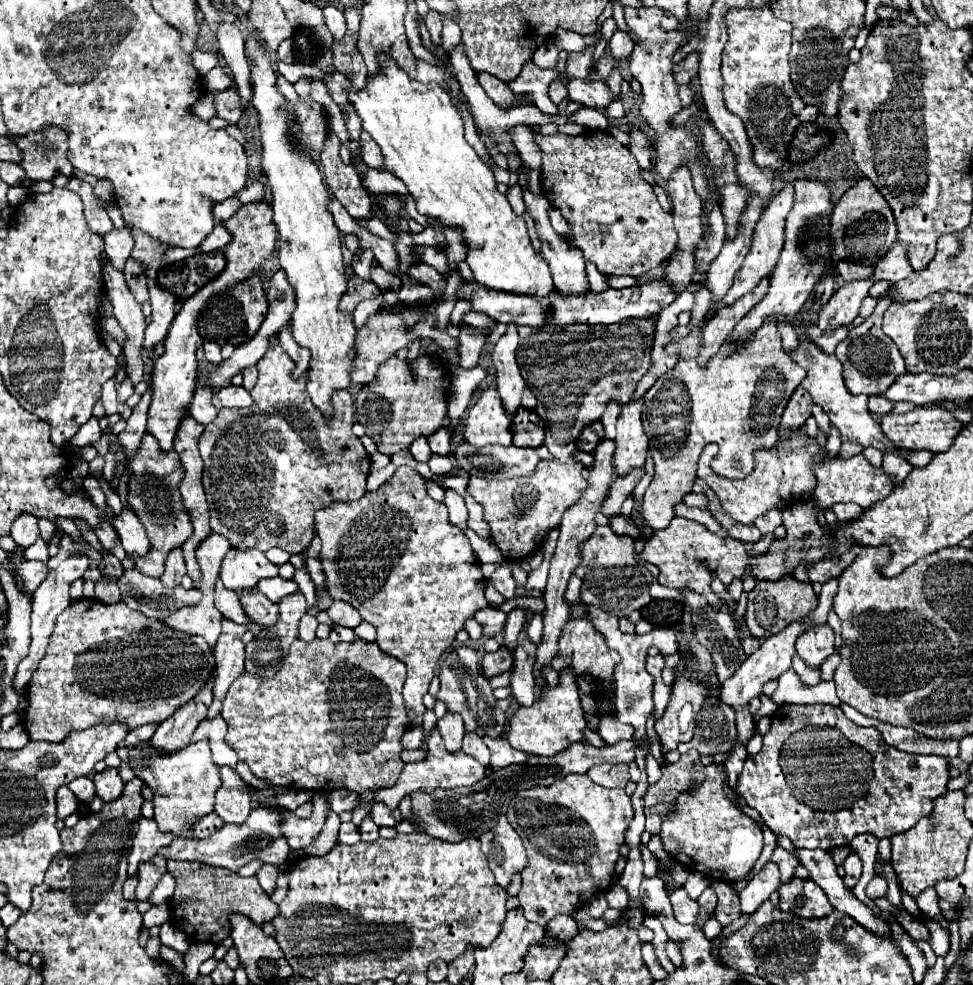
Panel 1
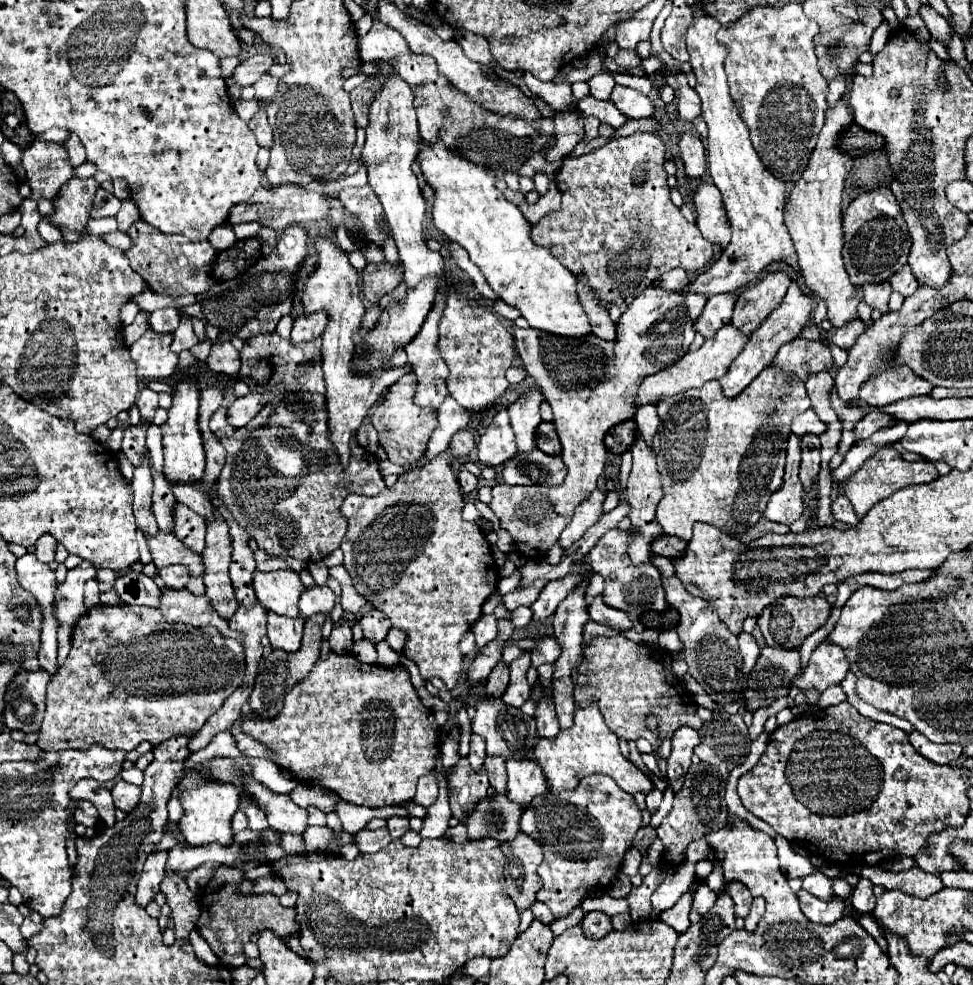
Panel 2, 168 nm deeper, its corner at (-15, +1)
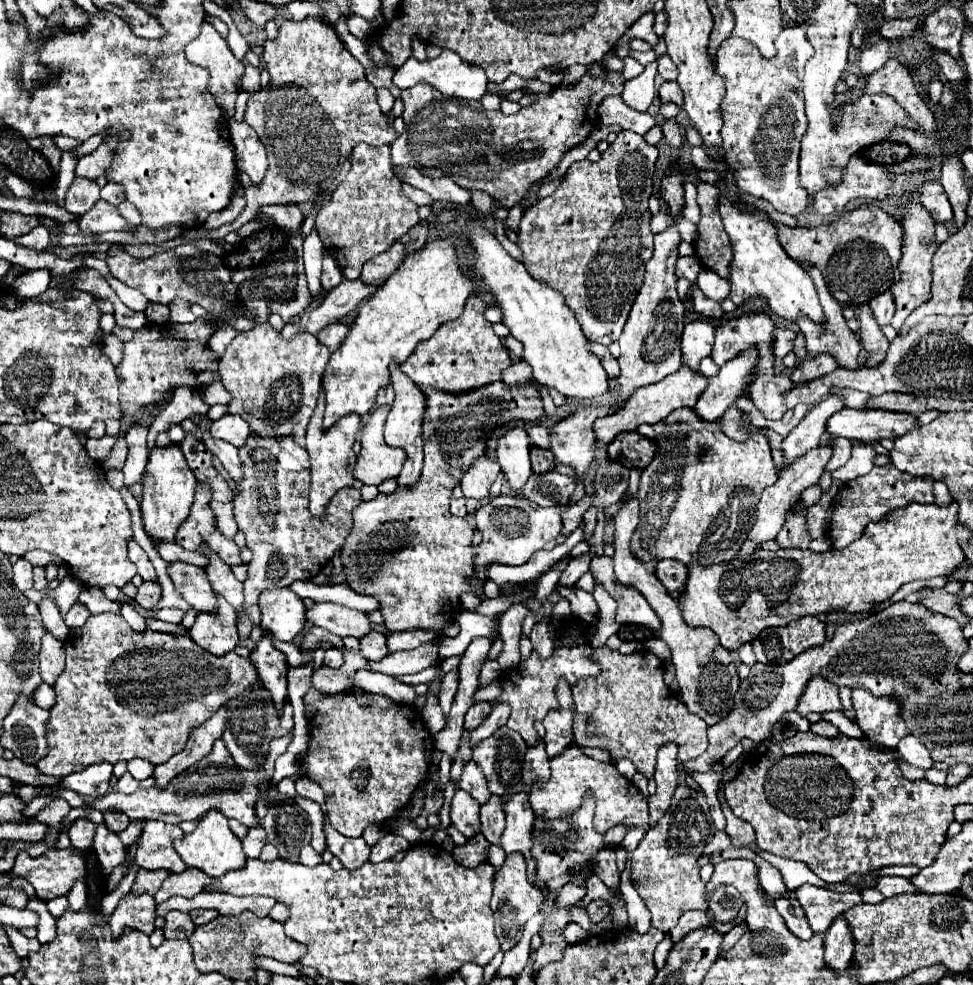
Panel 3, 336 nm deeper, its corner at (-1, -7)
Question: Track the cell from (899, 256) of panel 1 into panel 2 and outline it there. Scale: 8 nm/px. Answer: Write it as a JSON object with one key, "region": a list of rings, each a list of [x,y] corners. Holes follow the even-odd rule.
{"region":[[[905,265],[899,273],[895,273],[895,275],[889,279],[889,283],[891,283],[891,289],[897,291],[899,295],[903,295],[903,297],[913,295],[913,293],[917,291],[917,287],[919,287],[919,285],[917,285],[917,279],[913,277],[909,265]]]}

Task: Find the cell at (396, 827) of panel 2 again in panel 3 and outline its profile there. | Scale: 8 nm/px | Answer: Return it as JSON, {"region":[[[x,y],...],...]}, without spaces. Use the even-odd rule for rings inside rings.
{"region":[[[387,833],[385,837],[381,837],[377,841],[377,845],[373,845],[371,849],[371,859],[373,863],[379,863],[379,861],[387,861],[391,859],[397,851],[407,851],[411,845],[407,839],[403,839],[401,835],[397,833]]]}

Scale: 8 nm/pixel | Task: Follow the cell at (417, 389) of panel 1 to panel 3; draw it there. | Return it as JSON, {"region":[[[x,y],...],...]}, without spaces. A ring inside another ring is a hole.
{"region":[[[381,405],[367,415],[367,423],[361,429],[361,453],[355,465],[355,479],[379,485],[389,477],[397,477],[407,459],[405,449],[391,447],[383,439],[383,425],[389,413],[389,405]]]}

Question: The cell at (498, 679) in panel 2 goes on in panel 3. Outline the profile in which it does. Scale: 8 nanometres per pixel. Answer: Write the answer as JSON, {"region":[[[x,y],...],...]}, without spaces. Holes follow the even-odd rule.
{"region":[[[477,701],[477,703],[473,703],[469,707],[467,715],[465,715],[465,729],[479,727],[489,713],[491,713],[491,703],[489,701]]]}

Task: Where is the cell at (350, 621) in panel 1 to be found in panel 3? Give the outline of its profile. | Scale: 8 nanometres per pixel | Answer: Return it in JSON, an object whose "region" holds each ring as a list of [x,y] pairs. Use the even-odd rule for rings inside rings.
{"region":[[[369,631],[367,635],[363,635],[359,639],[361,647],[359,647],[359,653],[369,659],[369,661],[379,661],[387,655],[387,647],[385,647],[385,635],[379,633],[379,631]]]}

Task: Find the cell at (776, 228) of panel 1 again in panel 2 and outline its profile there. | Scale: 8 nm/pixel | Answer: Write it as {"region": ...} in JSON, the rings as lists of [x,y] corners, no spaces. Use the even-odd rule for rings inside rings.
{"region":[[[767,273],[761,283],[743,289],[737,297],[731,325],[749,337],[767,319],[767,315],[779,307],[789,285],[791,281],[785,273]]]}

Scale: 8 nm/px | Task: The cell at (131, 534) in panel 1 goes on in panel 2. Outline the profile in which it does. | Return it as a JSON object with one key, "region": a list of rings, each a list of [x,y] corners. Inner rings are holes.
{"region":[[[157,533],[157,537],[147,537],[147,543],[153,553],[153,561],[157,569],[167,565],[185,565],[191,577],[203,575],[201,555],[191,551],[187,545],[183,545],[175,535]]]}

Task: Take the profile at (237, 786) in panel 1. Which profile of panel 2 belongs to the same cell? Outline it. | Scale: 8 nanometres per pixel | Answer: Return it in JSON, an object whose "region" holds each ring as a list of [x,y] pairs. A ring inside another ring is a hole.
{"region":[[[247,797],[241,799],[241,811],[249,817],[249,827],[251,827],[253,831],[263,831],[263,829],[269,827],[269,825],[267,825],[267,817],[263,815],[263,811],[261,811],[257,805],[253,805]]]}

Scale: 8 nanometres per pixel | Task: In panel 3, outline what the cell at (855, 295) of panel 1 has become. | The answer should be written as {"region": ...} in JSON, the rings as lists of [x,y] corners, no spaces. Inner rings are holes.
{"region":[[[819,353],[819,355],[807,355],[805,361],[801,365],[797,365],[791,373],[791,379],[795,383],[803,383],[803,381],[809,381],[813,377],[819,377],[819,375],[827,375],[831,373],[837,365],[835,357],[833,355],[827,355],[827,353]]]}

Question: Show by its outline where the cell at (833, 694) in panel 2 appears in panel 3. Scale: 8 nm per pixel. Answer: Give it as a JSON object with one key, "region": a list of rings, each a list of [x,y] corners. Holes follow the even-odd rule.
{"region":[[[825,711],[825,713],[821,713],[821,717],[829,723],[833,723],[841,733],[845,733],[849,737],[861,737],[861,729],[853,721],[849,721],[841,711]]]}

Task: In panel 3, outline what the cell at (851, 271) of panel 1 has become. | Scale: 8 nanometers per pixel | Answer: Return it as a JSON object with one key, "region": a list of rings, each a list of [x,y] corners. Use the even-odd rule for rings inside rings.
{"region":[[[863,303],[859,307],[859,337],[861,343],[867,351],[867,361],[869,367],[875,367],[877,363],[881,363],[885,359],[885,351],[889,349],[889,341],[885,339],[879,323],[873,317],[873,311],[867,307],[867,303]]]}

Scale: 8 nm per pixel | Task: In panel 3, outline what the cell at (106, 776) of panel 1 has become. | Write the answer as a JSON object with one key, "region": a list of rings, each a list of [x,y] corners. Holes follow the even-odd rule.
{"region":[[[105,811],[103,813],[103,819],[105,819],[105,825],[117,833],[117,831],[123,831],[127,825],[129,825],[129,817],[125,817],[125,813],[121,811]]]}

